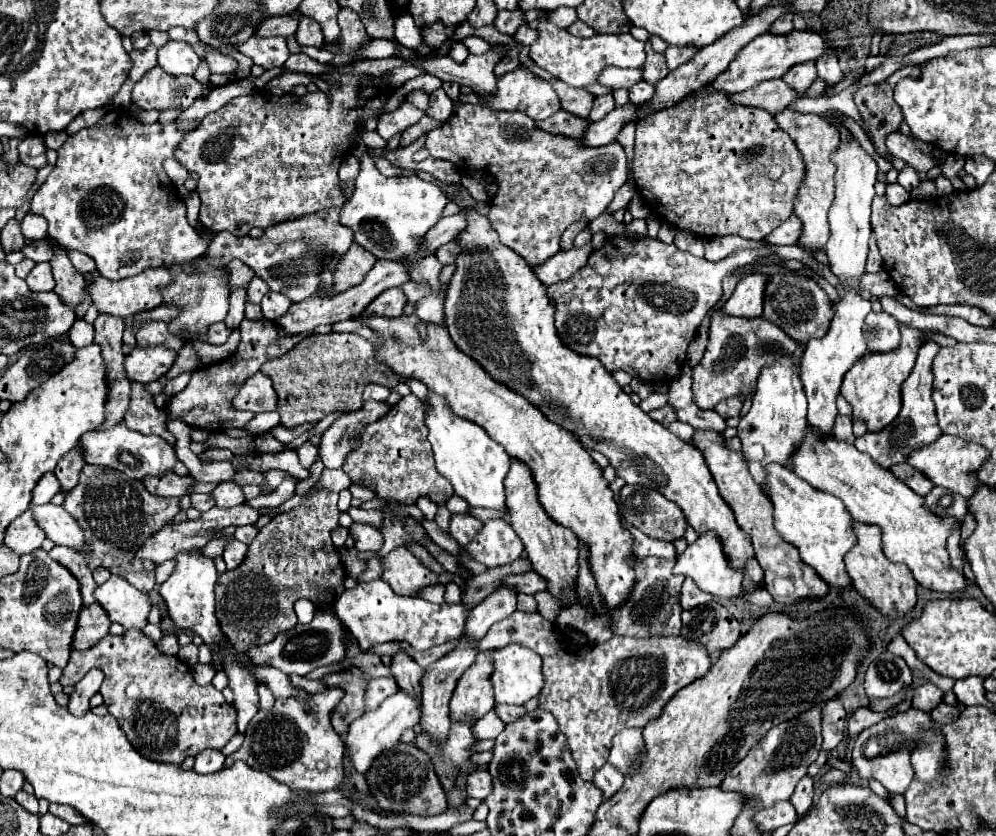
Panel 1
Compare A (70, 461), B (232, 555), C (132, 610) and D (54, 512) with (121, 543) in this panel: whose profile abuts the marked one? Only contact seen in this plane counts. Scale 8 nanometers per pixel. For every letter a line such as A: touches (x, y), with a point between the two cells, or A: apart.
A: touches (78, 480)
B: apart
C: touches (137, 588)
D: touches (82, 530)

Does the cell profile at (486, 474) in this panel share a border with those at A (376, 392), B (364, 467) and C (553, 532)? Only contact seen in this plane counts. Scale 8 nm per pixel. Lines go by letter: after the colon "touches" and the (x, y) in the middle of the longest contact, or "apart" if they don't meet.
A: apart
B: touches (434, 457)
C: touches (504, 485)

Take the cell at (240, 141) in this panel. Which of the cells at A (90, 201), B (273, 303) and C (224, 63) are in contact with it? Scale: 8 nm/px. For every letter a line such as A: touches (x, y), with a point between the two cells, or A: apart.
A: touches (177, 144)
B: apart
C: apart

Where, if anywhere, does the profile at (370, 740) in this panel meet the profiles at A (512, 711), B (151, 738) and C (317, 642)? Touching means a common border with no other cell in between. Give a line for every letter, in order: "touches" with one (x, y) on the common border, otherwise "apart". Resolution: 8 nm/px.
A: apart
B: apart
C: apart

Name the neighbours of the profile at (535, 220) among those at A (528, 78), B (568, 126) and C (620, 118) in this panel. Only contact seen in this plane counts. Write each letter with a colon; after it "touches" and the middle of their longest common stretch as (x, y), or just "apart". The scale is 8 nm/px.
A: touches (512, 110)
B: touches (554, 134)
C: touches (595, 146)

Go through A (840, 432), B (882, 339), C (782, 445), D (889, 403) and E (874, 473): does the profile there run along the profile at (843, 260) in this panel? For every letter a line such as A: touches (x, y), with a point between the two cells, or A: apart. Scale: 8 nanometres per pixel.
A: touches (833, 424)
B: touches (863, 331)
C: touches (805, 397)
D: touches (848, 371)
E: touches (819, 433)

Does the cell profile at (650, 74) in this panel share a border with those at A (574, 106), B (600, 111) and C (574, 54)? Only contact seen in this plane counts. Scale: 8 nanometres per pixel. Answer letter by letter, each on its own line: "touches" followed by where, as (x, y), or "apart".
A: apart
B: apart
C: touches (645, 54)

